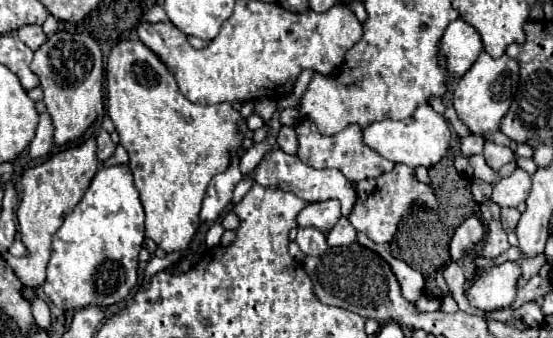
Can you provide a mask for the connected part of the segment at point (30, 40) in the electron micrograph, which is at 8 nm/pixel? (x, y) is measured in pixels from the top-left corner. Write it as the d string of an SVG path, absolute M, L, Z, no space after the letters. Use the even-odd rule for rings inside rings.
M23 25L23 27L19 27L17 37L33 51L37 51L47 41L47 37L45 37L45 33L43 33L43 29L39 25Z

